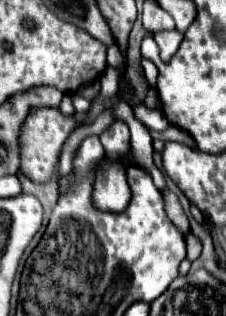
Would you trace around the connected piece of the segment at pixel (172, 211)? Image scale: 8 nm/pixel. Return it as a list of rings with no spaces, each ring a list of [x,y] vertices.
[[[166,190],[166,194],[164,194],[164,204],[166,204],[166,214],[168,214],[170,222],[174,222],[174,226],[186,236],[186,234],[190,232],[190,226],[188,226],[186,214],[184,214],[180,202],[178,202],[178,196],[172,194],[170,190]]]

